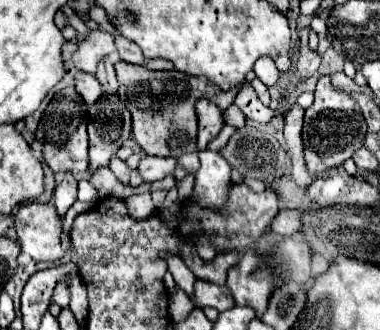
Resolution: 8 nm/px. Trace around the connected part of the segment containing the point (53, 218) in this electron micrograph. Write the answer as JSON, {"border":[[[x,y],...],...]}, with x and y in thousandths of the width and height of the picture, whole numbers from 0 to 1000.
{"border":[[[68,615],[42,652],[47,736],[89,791],[153,791],[163,755],[163,664],[132,615]]]}

